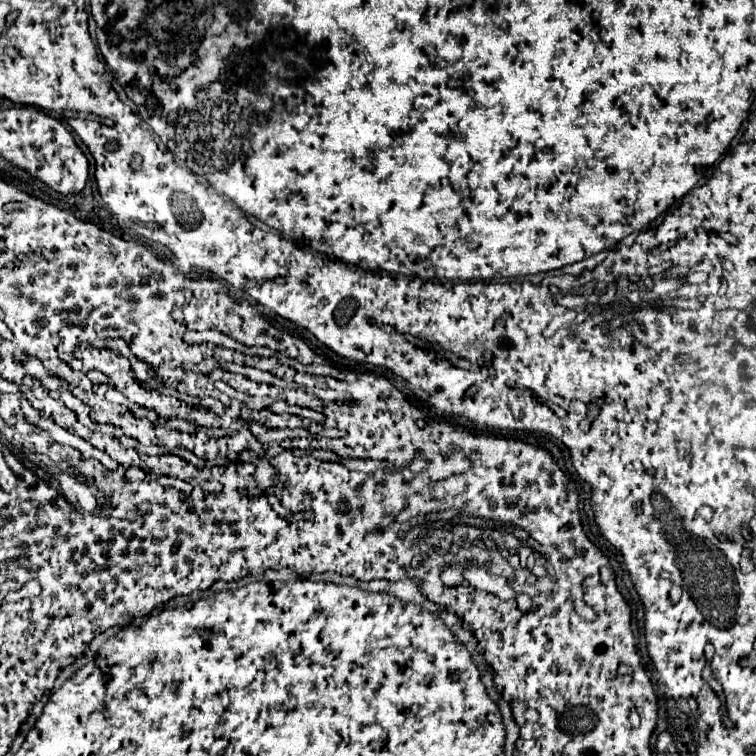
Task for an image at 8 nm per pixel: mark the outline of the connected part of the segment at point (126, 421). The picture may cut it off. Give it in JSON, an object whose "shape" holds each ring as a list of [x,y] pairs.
{"shape":[[[125,406],[121,407],[121,414],[121,427],[114,432],[116,437],[119,438],[122,435],[127,435],[147,446],[161,445],[154,432],[155,428],[147,419],[137,419]]]}

